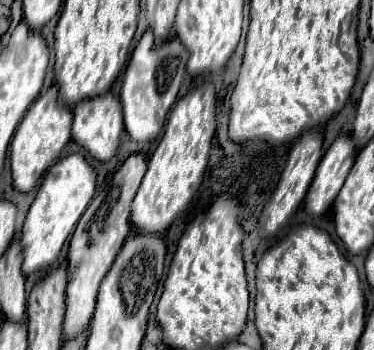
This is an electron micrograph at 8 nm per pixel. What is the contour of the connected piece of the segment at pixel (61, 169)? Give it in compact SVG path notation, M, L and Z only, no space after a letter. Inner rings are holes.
M69 153L67 157L59 159L53 167L49 167L23 225L21 245L25 247L25 261L23 261L25 275L45 269L57 261L65 239L75 231L79 217L93 199L95 185L97 185L95 169L79 153Z

